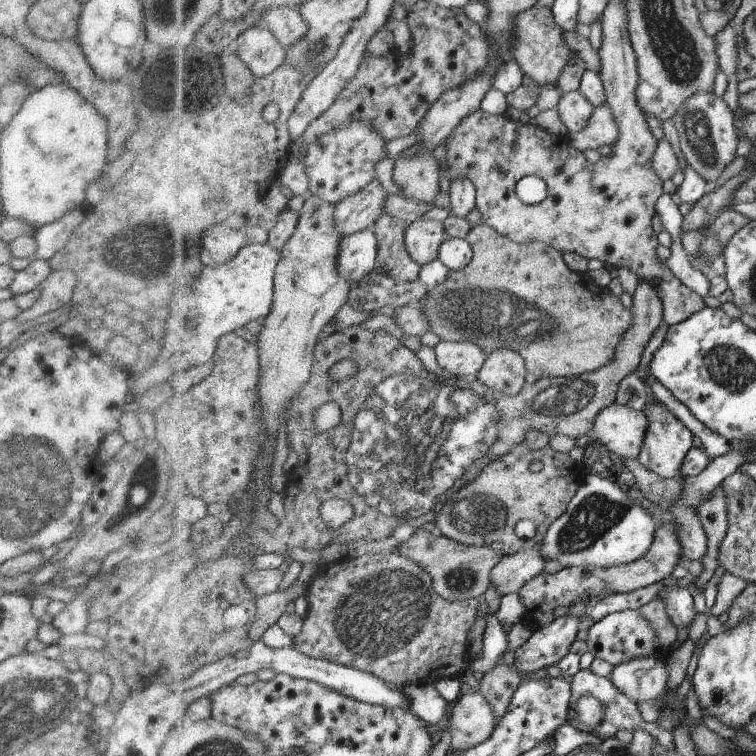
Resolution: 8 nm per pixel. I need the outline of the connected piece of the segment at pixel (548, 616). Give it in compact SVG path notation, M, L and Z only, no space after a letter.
M672 521L664 522L658 528L656 538L650 545L648 552L637 561L610 568L598 568L591 566L564 567L554 574L540 573L522 586L518 592L520 602L524 607L523 621L529 625L529 630L546 627L554 617L554 610L558 607L574 606L580 600L591 600L592 604L597 601L604 601L606 597L614 594L622 594L644 588L648 584L660 582L671 576L674 566L681 564L682 545L678 542L678 528Z

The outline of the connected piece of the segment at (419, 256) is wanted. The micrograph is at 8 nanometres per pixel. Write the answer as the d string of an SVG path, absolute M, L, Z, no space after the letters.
M419 220L412 223L406 236L412 258L421 265L437 260L445 239L445 225L436 220Z

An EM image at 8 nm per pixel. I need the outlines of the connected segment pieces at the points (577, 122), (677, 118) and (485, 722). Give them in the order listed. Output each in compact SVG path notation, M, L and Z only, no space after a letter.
M579 90L562 94L557 109L560 120L569 130L569 134L582 130L594 112L594 106Z
M711 89L708 92L702 90L690 96L673 117L676 132L680 137L680 148L687 164L692 166L702 178L706 178L709 184L718 181L724 168L737 157L739 138L734 126L733 114L724 99L716 96Z
M480 691L464 694L456 701L452 708L452 716L449 718L449 754L454 754L454 750L464 752L486 742L496 725L496 716Z

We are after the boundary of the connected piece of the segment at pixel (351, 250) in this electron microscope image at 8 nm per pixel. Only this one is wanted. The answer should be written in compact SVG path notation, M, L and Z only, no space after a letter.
M374 228L358 232L342 240L338 266L340 274L352 284L360 286L374 271L380 254L380 240Z

